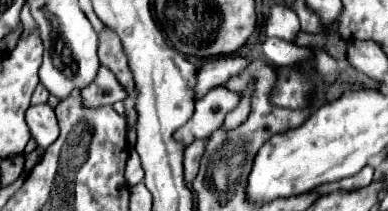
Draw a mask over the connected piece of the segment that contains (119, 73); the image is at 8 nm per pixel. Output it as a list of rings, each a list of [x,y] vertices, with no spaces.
[[[107,25],[99,31],[99,61],[103,67],[107,67],[117,77],[121,87],[127,91],[127,97],[123,101],[125,115],[127,115],[129,127],[135,127],[137,125],[137,109],[135,109],[137,89],[135,89],[133,73],[131,73],[131,67],[129,67],[129,61],[123,51],[119,35],[113,29],[109,29]]]

